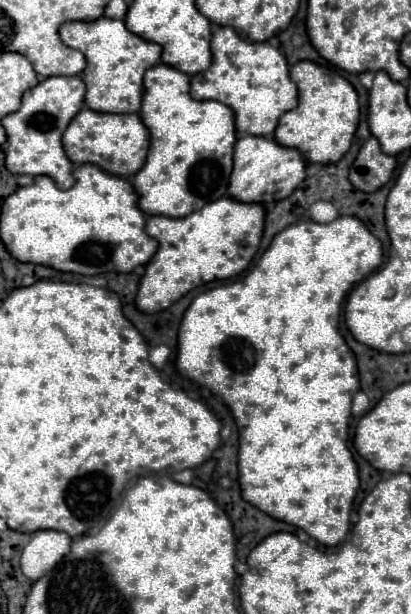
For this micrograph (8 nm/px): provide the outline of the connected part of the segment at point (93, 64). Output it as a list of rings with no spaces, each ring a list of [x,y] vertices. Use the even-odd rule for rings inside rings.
[[[100,17],[92,23],[64,23],[60,27],[60,39],[86,57],[86,69],[82,81],[86,85],[84,105],[98,113],[138,113],[142,101],[142,77],[144,71],[160,63],[162,47],[150,43],[124,27],[124,21]]]

